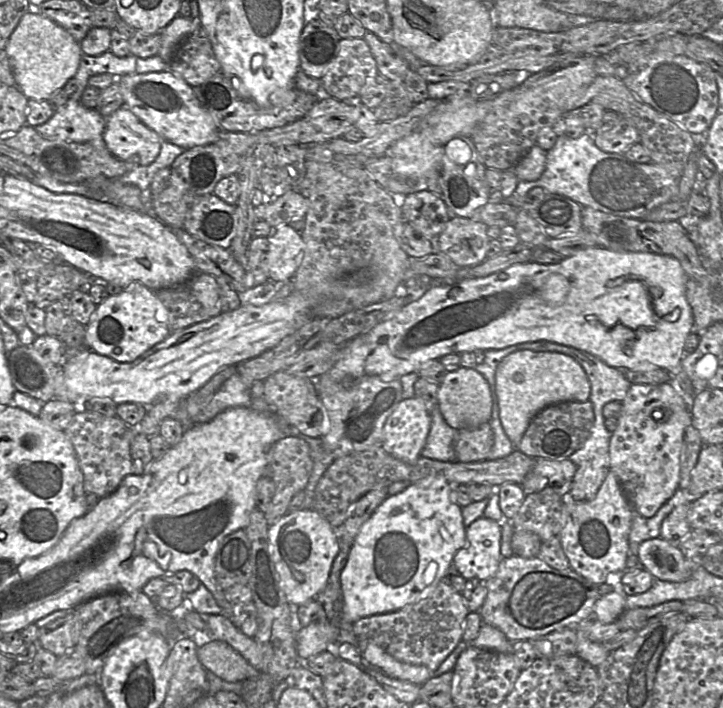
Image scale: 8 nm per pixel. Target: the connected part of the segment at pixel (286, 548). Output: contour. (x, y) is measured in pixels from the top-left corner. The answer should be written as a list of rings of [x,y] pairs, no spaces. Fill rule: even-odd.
[[[298,509],[271,524],[268,538],[280,587],[288,602],[300,606],[316,598],[329,584],[331,568],[339,553],[337,530],[316,510]]]

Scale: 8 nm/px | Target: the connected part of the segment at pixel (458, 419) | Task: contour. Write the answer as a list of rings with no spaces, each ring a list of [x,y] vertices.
[[[460,366],[455,371],[446,372],[439,385],[438,405],[445,421],[452,428],[473,429],[489,422],[492,410],[492,397],[486,379],[474,369]]]

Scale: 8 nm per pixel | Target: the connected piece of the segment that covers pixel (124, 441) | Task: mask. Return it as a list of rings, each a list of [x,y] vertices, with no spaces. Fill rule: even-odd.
[[[93,411],[75,413],[64,432],[74,447],[83,473],[85,493],[103,498],[113,493],[126,476],[133,474],[130,453],[133,429],[118,416],[106,417]]]

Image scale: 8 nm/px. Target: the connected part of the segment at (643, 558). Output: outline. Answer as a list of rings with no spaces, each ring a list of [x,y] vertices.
[[[660,537],[642,542],[637,556],[643,569],[655,580],[683,582],[692,575],[692,570],[687,566],[687,560],[680,548],[670,545]]]

